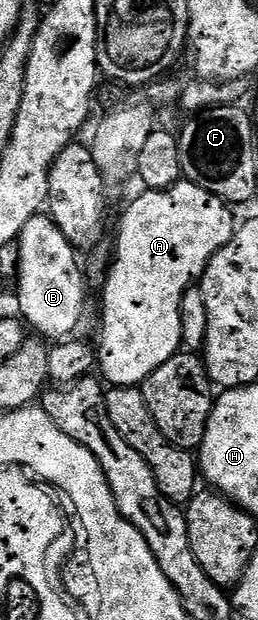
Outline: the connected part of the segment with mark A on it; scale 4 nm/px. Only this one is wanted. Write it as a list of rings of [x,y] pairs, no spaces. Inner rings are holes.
[[[182,179],[180,182],[172,184],[170,188],[145,190],[142,193],[138,200],[130,202],[129,209],[121,216],[121,229],[117,232],[117,257],[114,258],[113,265],[109,268],[109,277],[105,280],[105,297],[101,300],[105,309],[101,312],[101,348],[99,344],[95,352],[95,360],[99,365],[99,372],[101,368],[102,373],[100,372],[100,375],[103,377],[104,383],[115,388],[135,388],[144,384],[145,379],[152,372],[159,370],[159,366],[163,366],[163,362],[167,362],[167,358],[171,358],[177,352],[182,351],[181,303],[185,297],[185,292],[194,287],[195,282],[200,281],[209,260],[231,239],[235,231],[235,223],[233,224],[234,209],[215,194],[195,186],[190,180]]]

